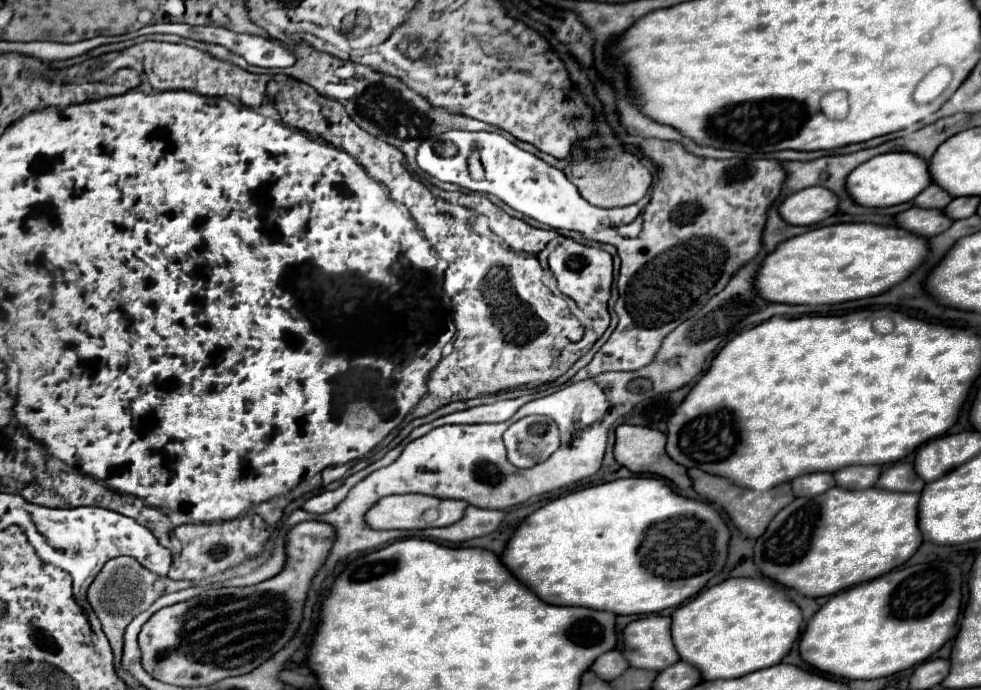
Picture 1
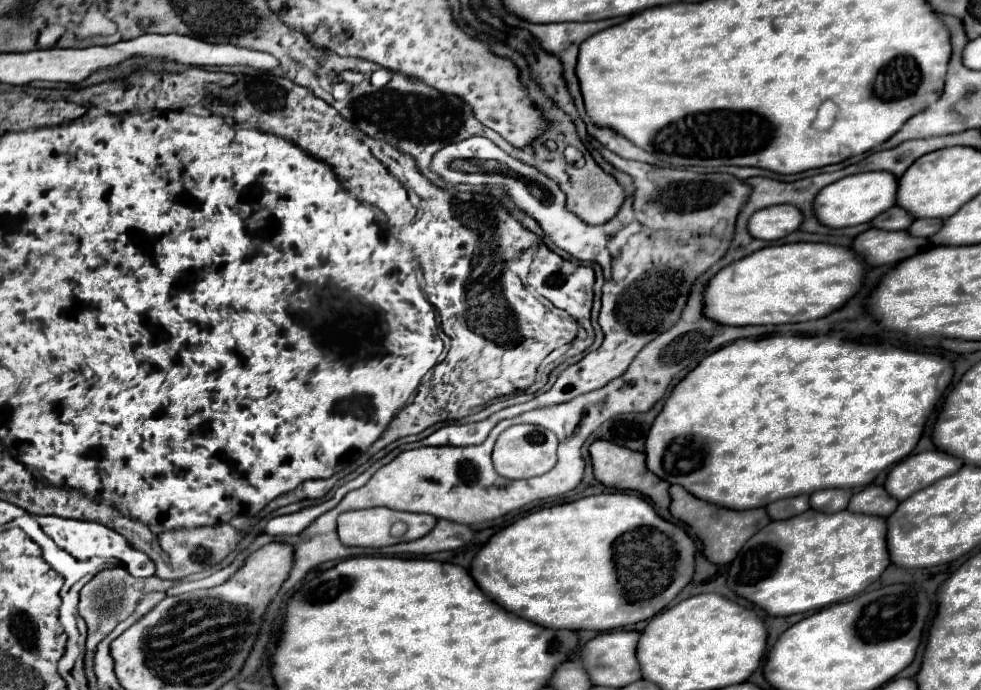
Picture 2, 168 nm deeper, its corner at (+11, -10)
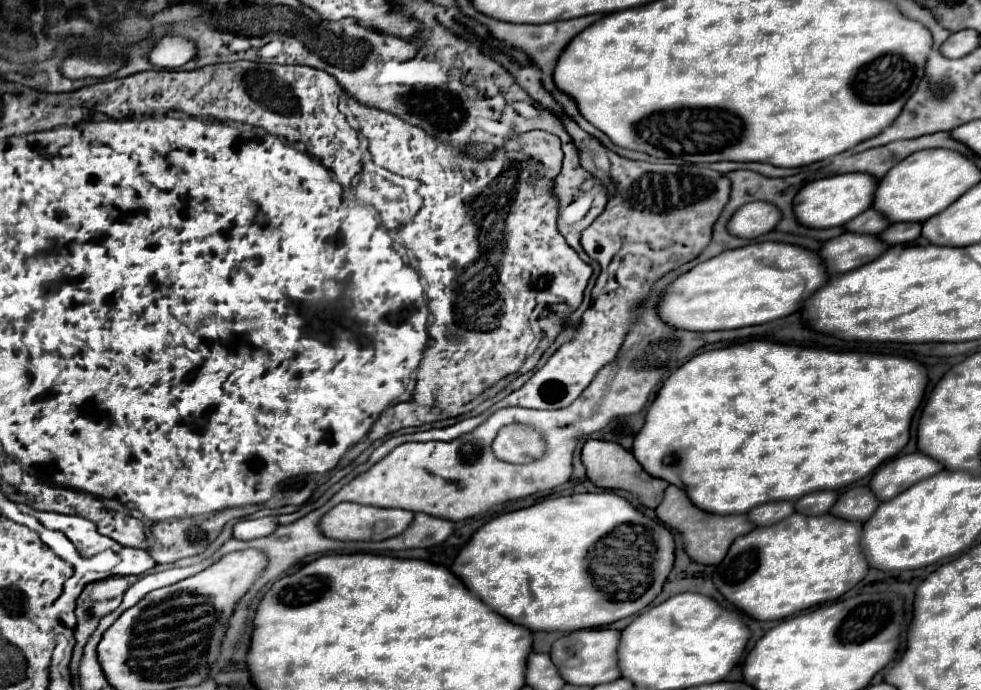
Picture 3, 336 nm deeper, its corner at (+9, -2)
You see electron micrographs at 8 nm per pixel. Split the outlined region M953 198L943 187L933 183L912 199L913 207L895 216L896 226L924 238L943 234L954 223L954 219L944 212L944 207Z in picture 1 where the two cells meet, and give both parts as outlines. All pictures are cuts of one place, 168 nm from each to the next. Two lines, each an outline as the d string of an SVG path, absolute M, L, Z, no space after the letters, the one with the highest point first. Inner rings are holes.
M933 183L927 189L921 191L915 199L912 199L912 203L914 203L914 206L921 208L944 209L948 203L951 203L953 198L943 187Z
M913 206L895 217L896 226L911 231L912 234L924 236L924 238L943 234L954 223L954 219L945 215L944 209L939 208Z

